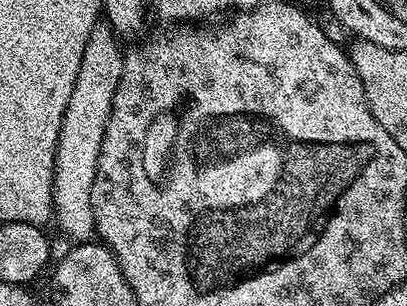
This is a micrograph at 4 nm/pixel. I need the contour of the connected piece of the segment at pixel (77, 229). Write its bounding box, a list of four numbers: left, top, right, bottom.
[53,22,123,243]

